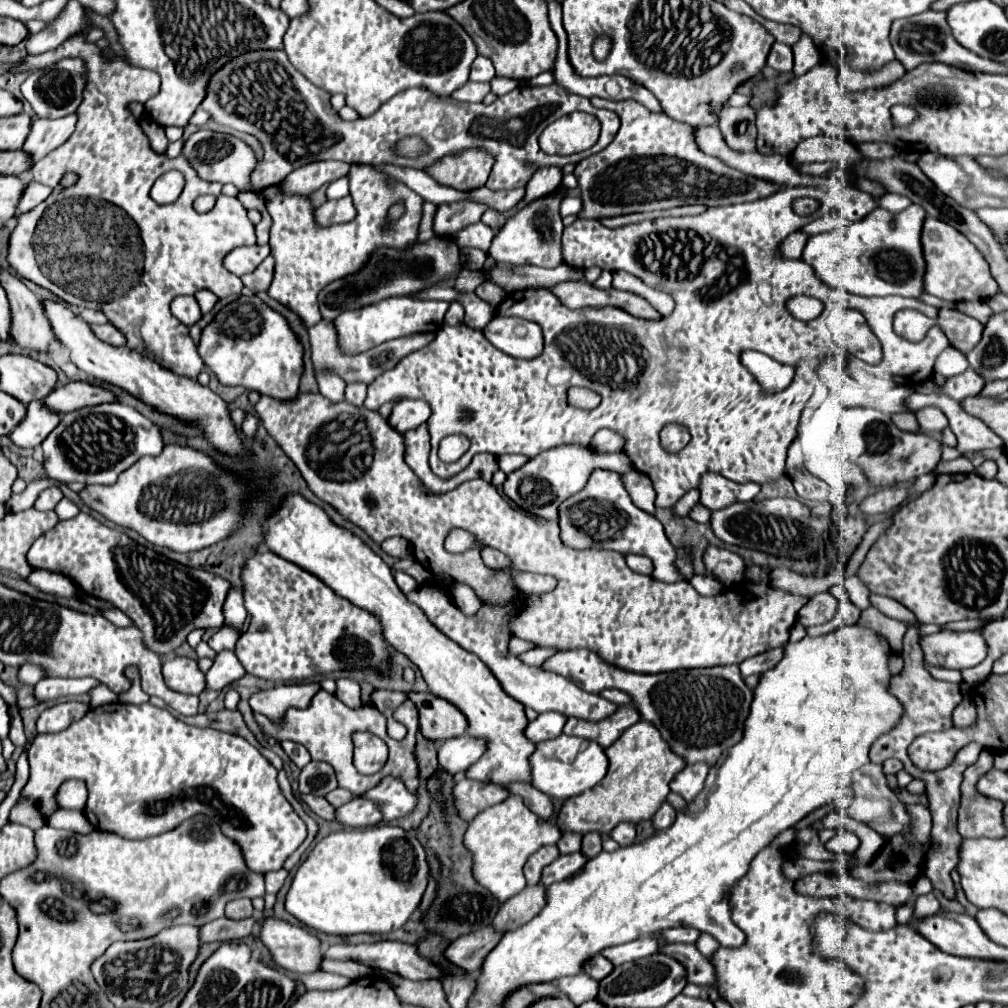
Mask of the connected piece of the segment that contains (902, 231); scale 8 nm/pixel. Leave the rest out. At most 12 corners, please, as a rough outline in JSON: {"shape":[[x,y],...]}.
{"shape":[[876,208],[810,236],[802,258],[832,288],[924,294],[926,212]]}

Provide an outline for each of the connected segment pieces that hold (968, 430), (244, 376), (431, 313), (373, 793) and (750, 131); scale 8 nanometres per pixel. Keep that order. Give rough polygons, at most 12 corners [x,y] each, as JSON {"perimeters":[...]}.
{"perimeters":[[[914,392],[912,410],[940,408],[962,454],[1002,448],[1000,436],[944,392]],[[258,296],[226,304],[198,354],[224,386],[288,402],[302,346]],[[396,298],[342,312],[338,348],[354,356],[438,332],[450,302]],[[384,776],[362,798],[380,804],[384,820],[406,816],[416,796],[396,776]],[[720,108],[718,128],[736,152],[756,150],[754,108]]]}

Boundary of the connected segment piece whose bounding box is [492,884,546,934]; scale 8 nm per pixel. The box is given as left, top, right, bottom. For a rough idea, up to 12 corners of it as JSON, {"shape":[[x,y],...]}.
{"shape":[[542,884],[526,886],[500,906],[492,928],[504,934],[544,908]]}

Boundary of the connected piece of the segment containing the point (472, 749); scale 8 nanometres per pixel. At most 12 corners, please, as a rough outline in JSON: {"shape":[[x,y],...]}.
{"shape":[[468,734],[444,740],[438,766],[454,776],[484,754]]}

